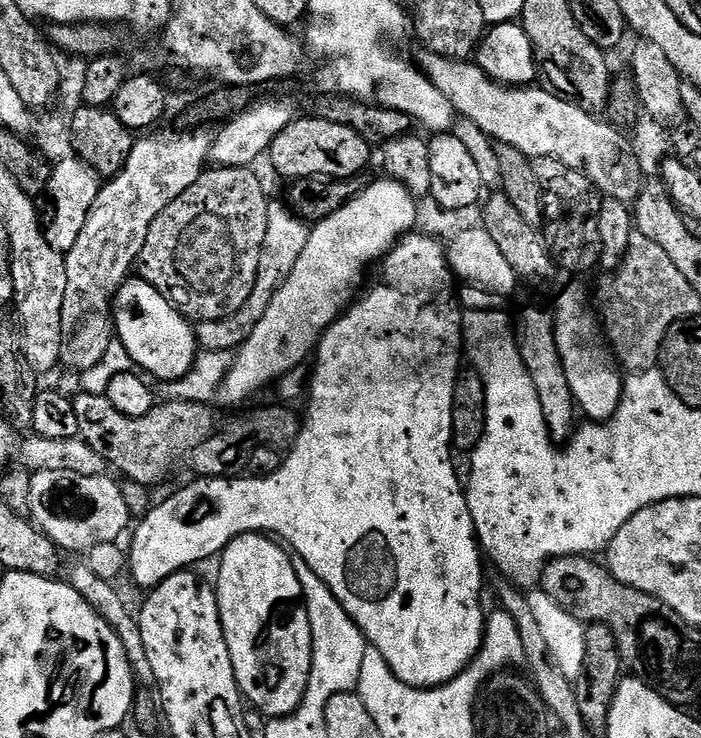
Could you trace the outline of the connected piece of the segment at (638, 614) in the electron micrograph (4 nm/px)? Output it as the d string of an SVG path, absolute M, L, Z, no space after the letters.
M587 555L561 556L543 569L544 584L549 596L564 608L571 610L581 621L599 622L616 626L620 616L633 616L638 622L651 617L658 601L645 592L639 592L615 579L603 563L595 564Z

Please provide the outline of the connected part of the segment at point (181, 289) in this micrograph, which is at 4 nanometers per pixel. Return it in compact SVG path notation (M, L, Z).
M219 166L205 171L198 182L174 198L174 202L170 202L170 206L166 206L150 226L150 234L140 252L139 275L189 318L197 316L200 320L223 321L222 318L228 314L232 316L240 312L254 290L266 239L270 196L264 193L263 186L252 172L251 167Z

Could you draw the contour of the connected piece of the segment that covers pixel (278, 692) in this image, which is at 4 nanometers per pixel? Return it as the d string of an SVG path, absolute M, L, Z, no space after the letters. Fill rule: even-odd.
M247 532L228 543L218 560L220 577L214 580L216 599L220 601L218 618L224 627L224 637L239 688L244 700L253 700L268 718L287 717L295 713L304 700L311 677L312 627L308 605L304 601L304 591L300 585L300 573L297 565L292 565L291 559L293 557L275 539L264 534Z

